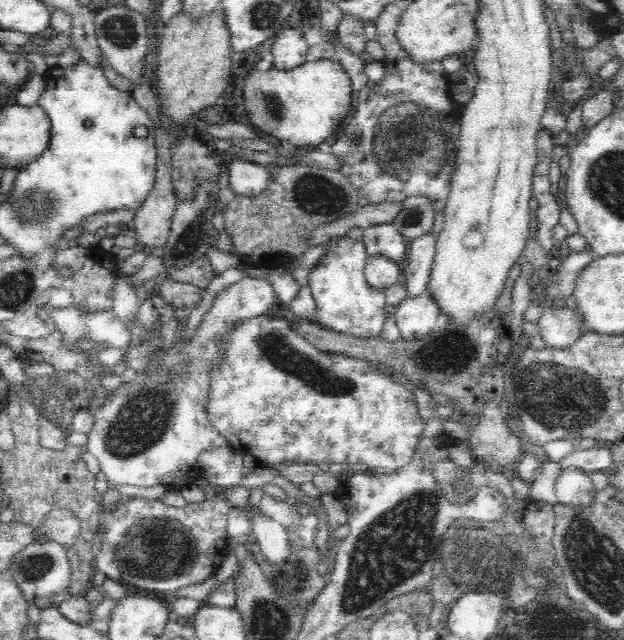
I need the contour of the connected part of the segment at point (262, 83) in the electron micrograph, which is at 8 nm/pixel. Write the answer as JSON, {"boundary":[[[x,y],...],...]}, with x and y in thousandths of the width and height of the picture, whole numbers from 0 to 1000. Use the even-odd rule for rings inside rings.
{"boundary":[[[458,44],[436,70],[438,105],[428,111],[407,109],[391,130],[389,161],[404,197],[462,222],[478,234],[506,234],[529,219],[561,178],[566,134],[561,117],[543,95],[513,92],[489,97],[490,64],[474,44]]]}

